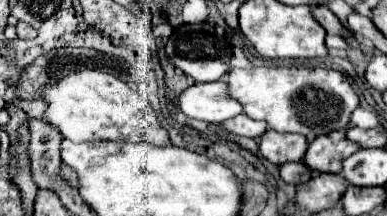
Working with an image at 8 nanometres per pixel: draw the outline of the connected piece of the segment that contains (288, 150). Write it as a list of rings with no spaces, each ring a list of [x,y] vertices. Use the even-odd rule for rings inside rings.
[[[269,129],[261,137],[259,151],[267,161],[275,165],[283,165],[287,161],[301,161],[307,153],[307,139],[297,133],[277,133]]]

